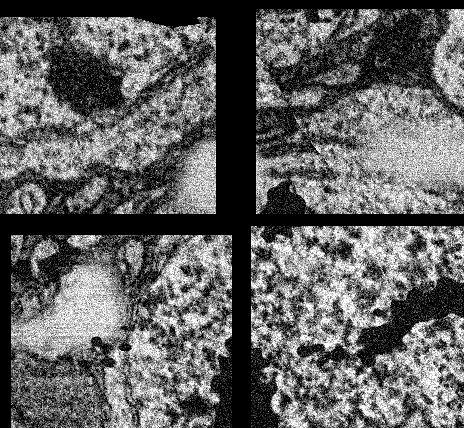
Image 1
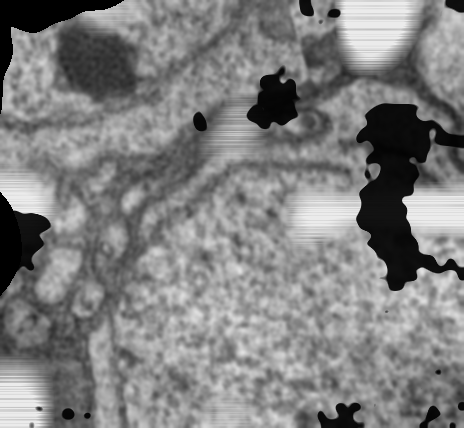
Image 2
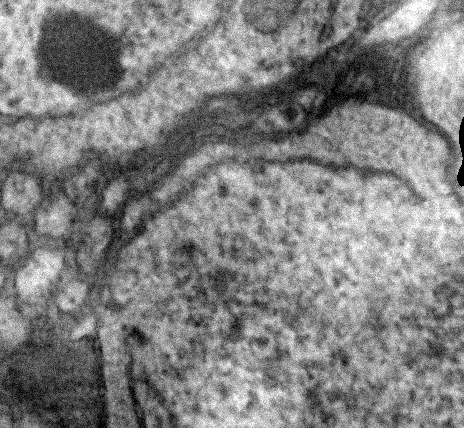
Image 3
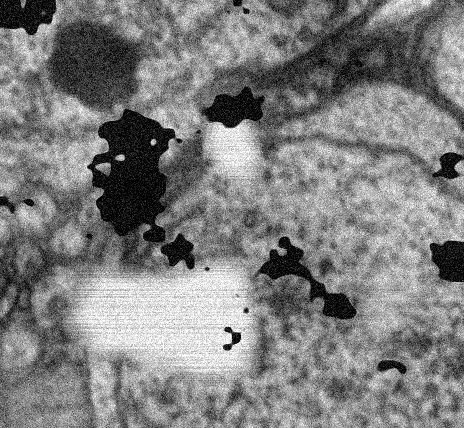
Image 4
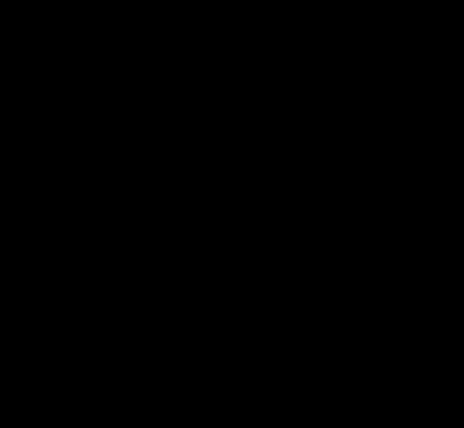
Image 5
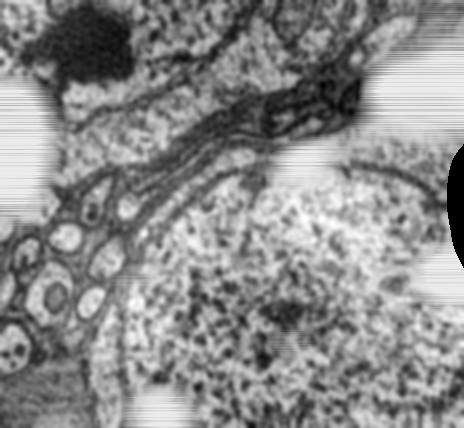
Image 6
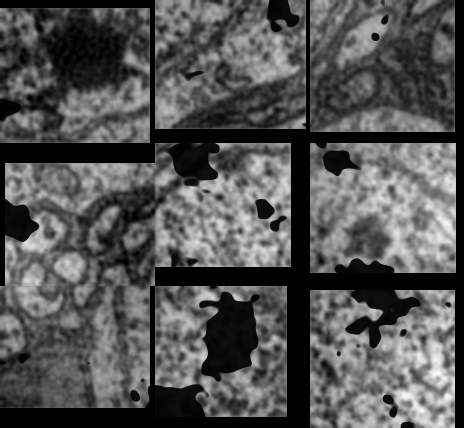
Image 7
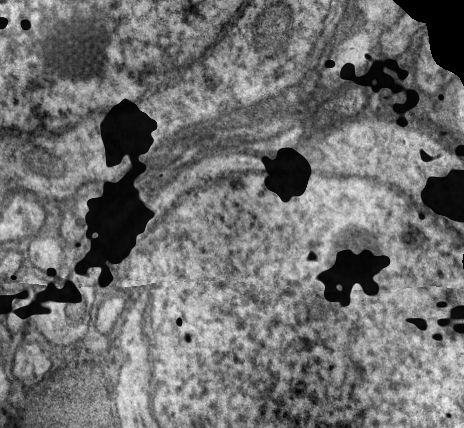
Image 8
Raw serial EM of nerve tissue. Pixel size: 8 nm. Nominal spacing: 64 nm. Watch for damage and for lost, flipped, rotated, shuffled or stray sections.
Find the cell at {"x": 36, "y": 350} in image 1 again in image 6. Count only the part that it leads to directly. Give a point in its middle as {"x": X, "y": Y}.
{"x": 14, "y": 347}

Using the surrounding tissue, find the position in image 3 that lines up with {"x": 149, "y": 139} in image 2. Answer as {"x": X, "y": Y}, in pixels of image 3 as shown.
{"x": 132, "y": 130}

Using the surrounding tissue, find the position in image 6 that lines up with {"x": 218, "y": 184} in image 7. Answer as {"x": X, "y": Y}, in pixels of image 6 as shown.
{"x": 237, "y": 203}

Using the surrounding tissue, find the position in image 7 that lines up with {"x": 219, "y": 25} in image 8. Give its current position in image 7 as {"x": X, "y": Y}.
{"x": 235, "y": 11}

